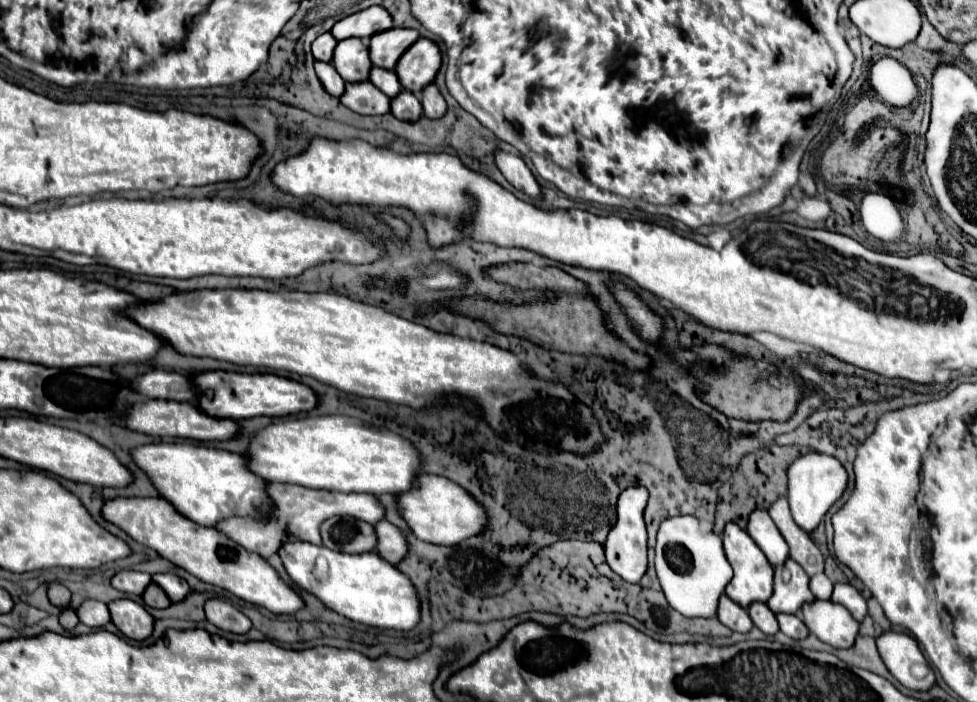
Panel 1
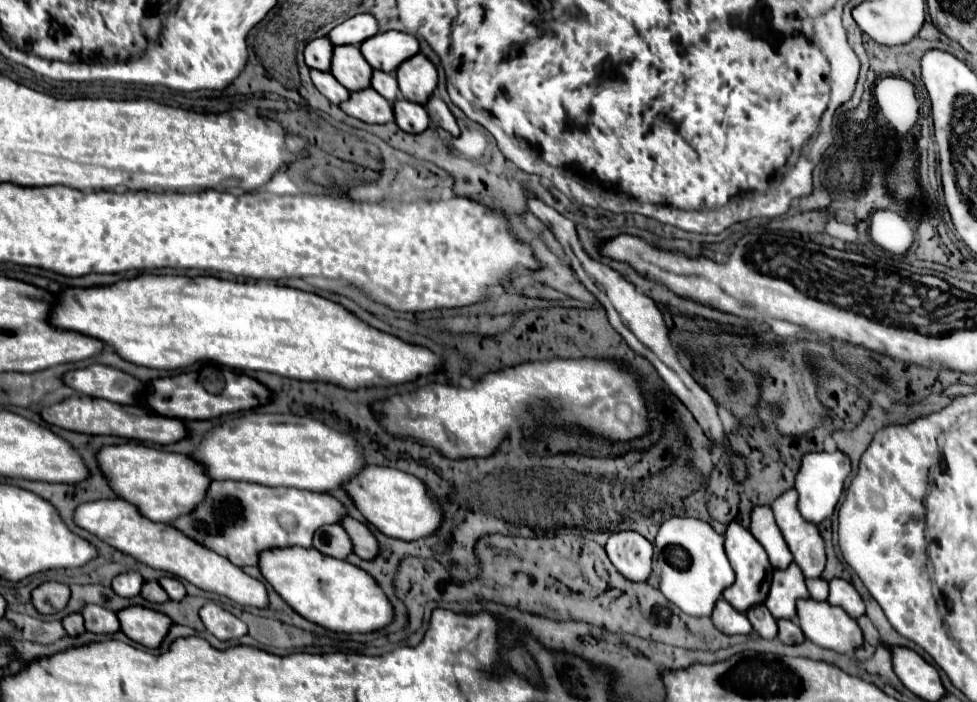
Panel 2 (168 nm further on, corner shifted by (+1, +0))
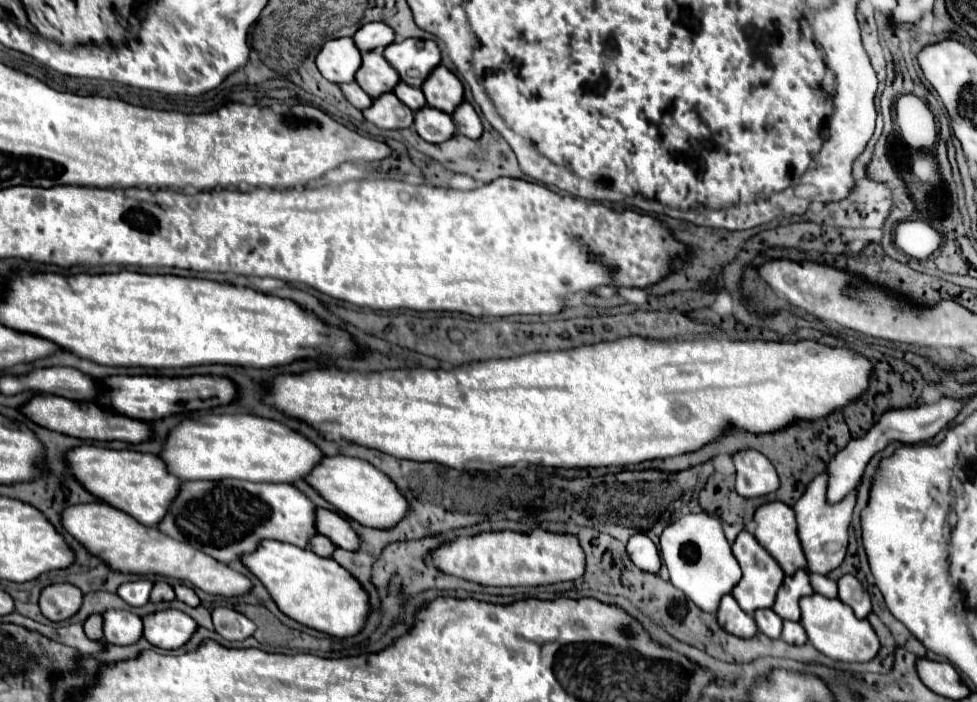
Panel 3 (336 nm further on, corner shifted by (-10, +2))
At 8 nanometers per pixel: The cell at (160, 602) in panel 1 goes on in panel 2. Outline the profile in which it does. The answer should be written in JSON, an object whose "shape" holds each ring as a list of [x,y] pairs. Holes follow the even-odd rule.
{"shape":[[[146,581],[140,595],[146,601],[150,601],[150,603],[164,603],[164,601],[168,601],[168,595],[164,593],[164,589],[156,581]]]}

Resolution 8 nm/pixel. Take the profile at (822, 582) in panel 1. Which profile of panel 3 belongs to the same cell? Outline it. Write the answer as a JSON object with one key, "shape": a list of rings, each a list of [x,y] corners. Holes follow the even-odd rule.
{"shape":[[[811,573],[809,577],[811,577],[811,587],[813,587],[815,593],[819,593],[823,597],[829,597],[829,599],[837,597],[837,583],[835,581],[831,581],[825,575],[815,575],[815,573]]]}

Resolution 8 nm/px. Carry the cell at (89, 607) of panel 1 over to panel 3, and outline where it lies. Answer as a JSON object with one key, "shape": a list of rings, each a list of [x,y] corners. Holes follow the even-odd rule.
{"shape":[[[109,609],[103,613],[105,641],[113,645],[131,645],[143,635],[141,617],[125,609]]]}

